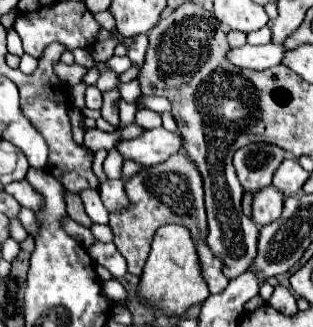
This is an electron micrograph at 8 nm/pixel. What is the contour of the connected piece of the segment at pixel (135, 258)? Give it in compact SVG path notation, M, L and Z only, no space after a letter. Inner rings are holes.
M179 152L175 156L169 156L163 164L155 164L151 168L143 168L137 174L133 174L129 180L125 180L125 192L127 200L131 200L131 206L111 212L111 230L115 234L115 246L121 252L121 256L127 260L127 272L133 276L139 276L143 272L145 260L151 250L153 234L163 224L179 224L189 228L191 238L195 240L199 264L201 264L201 276L209 286L211 294L219 294L227 288L229 280L221 272L221 260L215 258L215 254L207 248L207 218L205 218L205 206L203 206L203 178L199 176L199 170L195 164L191 164L191 158L187 152Z

